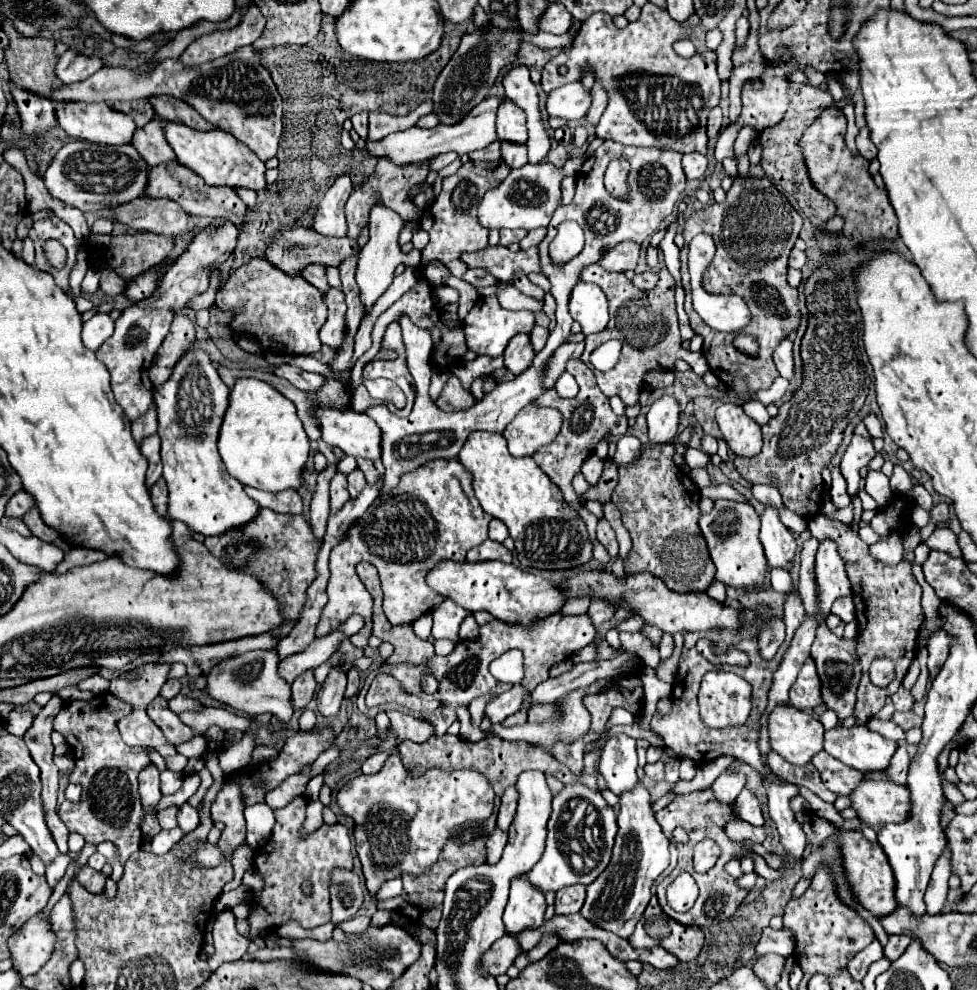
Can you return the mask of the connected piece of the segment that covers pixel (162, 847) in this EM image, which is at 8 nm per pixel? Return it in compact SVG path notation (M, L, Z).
M168 829L168 831L160 831L154 839L146 841L146 845L150 847L152 853L162 855L162 853L168 853L170 847L172 847L176 841L180 841L182 837L184 837L184 833L182 833L180 829Z

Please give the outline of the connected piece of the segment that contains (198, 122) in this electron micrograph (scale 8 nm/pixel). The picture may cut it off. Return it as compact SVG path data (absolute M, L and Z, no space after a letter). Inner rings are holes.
M152 95L148 99L156 111L156 115L160 115L162 119L168 119L168 121L180 121L188 127L194 127L194 129L200 129L200 131L208 131L208 129L214 129L208 121L202 119L202 115L198 115L196 109L192 109L190 105L186 105L184 101L176 99L176 97L170 97L170 95Z

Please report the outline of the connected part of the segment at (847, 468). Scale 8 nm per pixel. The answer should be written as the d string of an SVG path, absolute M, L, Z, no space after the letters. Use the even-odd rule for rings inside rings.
M852 435L850 445L846 447L846 453L842 457L842 475L848 483L848 495L851 497L854 506L853 523L861 520L863 512L862 503L857 496L860 487L860 471L870 463L870 459L876 455L876 449L872 445L872 437L862 437L862 435Z

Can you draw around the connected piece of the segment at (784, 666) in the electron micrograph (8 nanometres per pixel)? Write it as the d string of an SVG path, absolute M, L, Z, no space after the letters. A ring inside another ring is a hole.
M806 617L806 625L802 625L802 629L798 629L798 633L794 635L794 641L790 643L778 671L774 673L772 689L768 693L766 713L770 713L770 709L774 709L774 705L788 703L788 689L796 681L796 677L798 677L802 665L806 663L806 659L810 657L810 647L812 647L812 641L814 641L816 625L818 623L814 619Z

